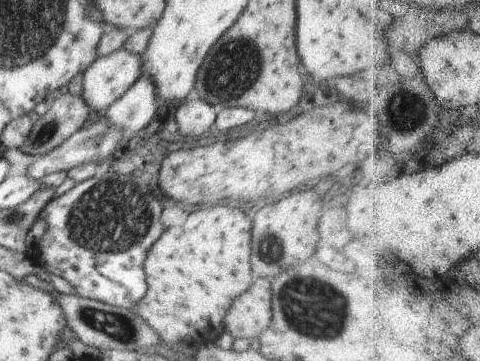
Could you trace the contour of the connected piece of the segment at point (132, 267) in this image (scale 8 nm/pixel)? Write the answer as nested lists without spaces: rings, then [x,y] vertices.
[[[106,173],[101,178],[91,177],[76,182],[70,190],[53,197],[41,209],[39,216],[41,214],[47,227],[31,257],[46,271],[64,278],[81,297],[125,309],[135,307],[147,291],[146,276],[142,268],[144,258],[148,254],[148,248],[164,232],[158,220],[162,204],[150,194],[148,182],[149,176],[144,173],[126,176]]]

